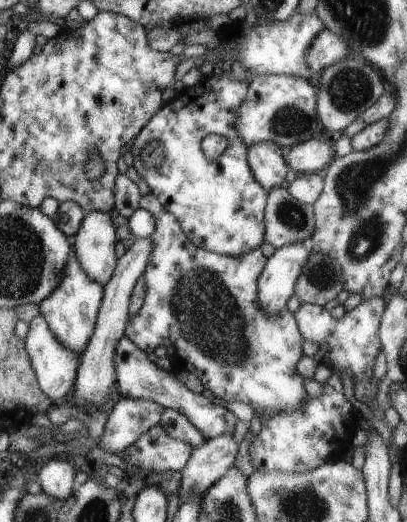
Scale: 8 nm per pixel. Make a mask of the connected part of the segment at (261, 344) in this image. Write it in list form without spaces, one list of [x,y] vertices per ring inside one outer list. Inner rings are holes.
[[[149,192],[146,193],[146,195],[140,196],[138,205],[138,208],[145,209],[154,218],[155,228],[151,235],[153,248],[151,249],[148,263],[142,275],[145,281],[145,294],[142,305],[133,316],[127,319],[123,335],[147,354],[153,352],[154,348],[158,347],[158,345],[162,345],[162,347],[166,349],[166,357],[172,361],[175,374],[181,370],[188,371],[188,373],[192,373],[192,375],[198,378],[198,381],[203,385],[203,389],[209,389],[215,397],[223,399],[226,402],[239,401],[240,403],[250,405],[253,409],[253,415],[256,415],[260,421],[262,421],[262,418],[269,418],[280,412],[291,412],[298,408],[299,405],[302,405],[307,394],[302,386],[304,378],[296,372],[295,367],[300,357],[303,356],[300,345],[302,345],[304,339],[298,331],[293,313],[287,310],[286,307],[284,307],[280,315],[265,314],[257,302],[257,279],[266,261],[266,258],[264,258],[264,255],[260,252],[260,246],[253,247],[250,251],[239,256],[227,256],[207,252],[206,250],[196,247],[193,243],[190,243],[190,240],[182,233],[176,218],[162,207],[162,204],[154,197],[154,194]]]

